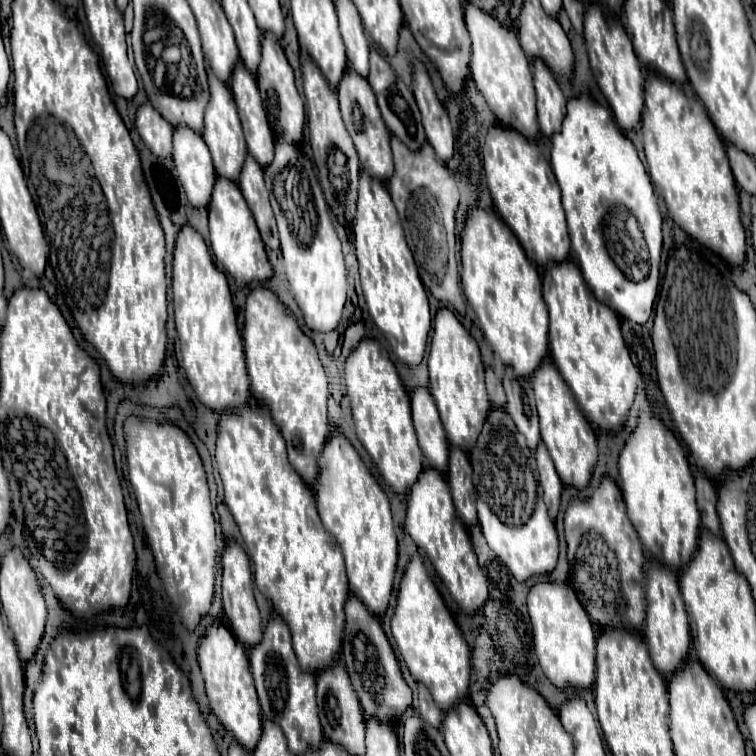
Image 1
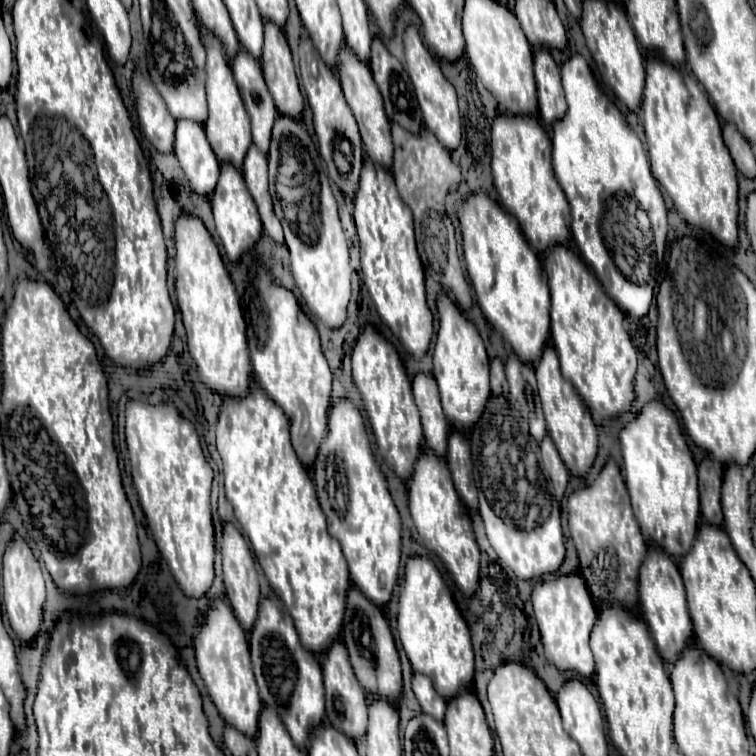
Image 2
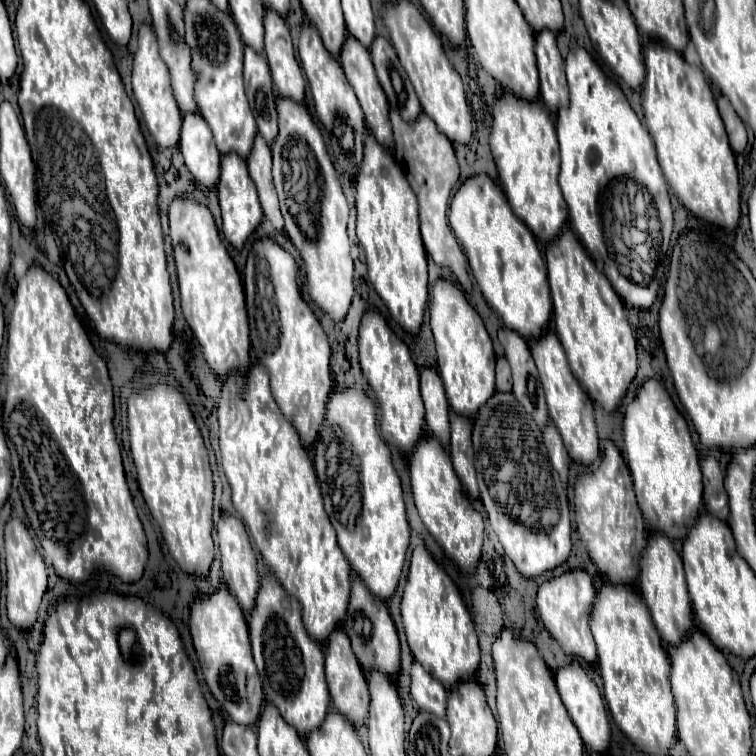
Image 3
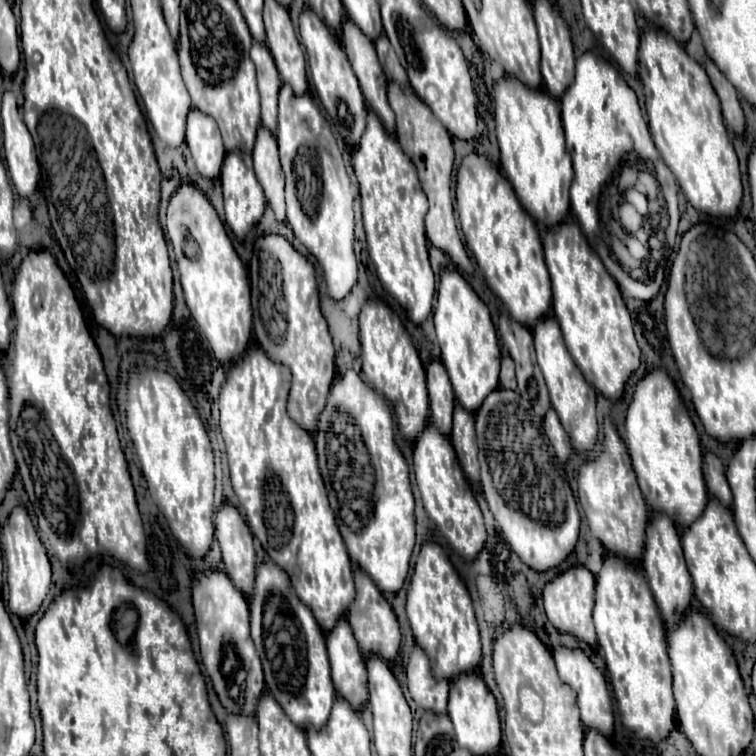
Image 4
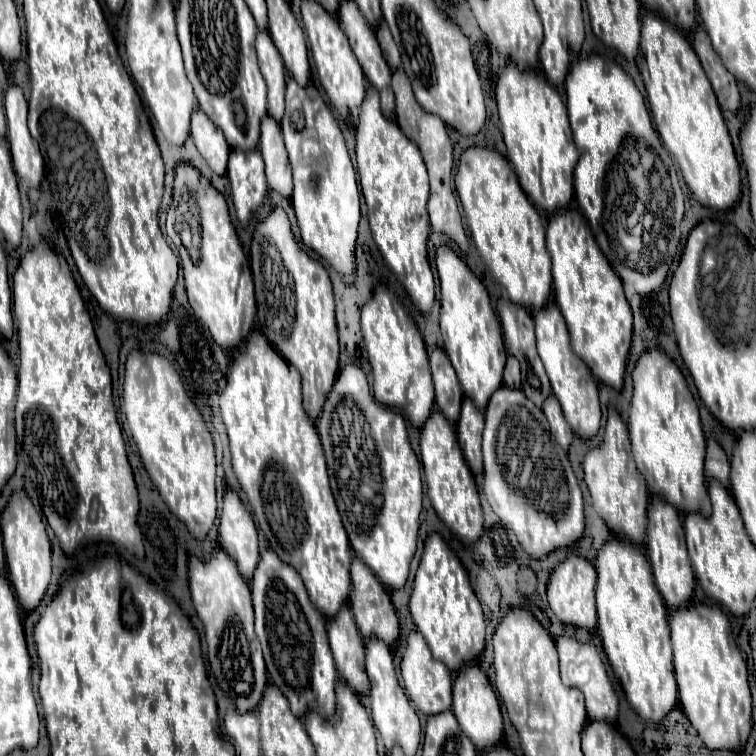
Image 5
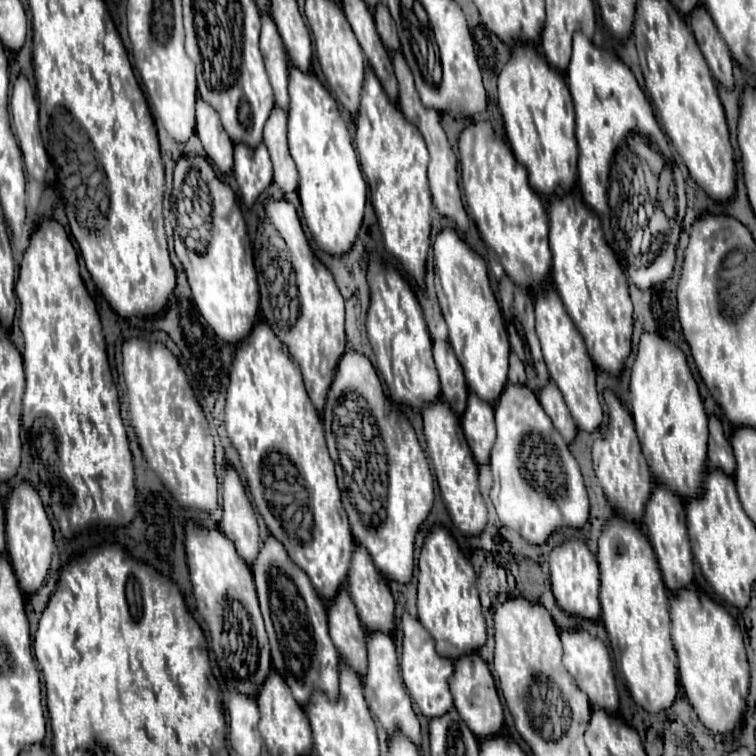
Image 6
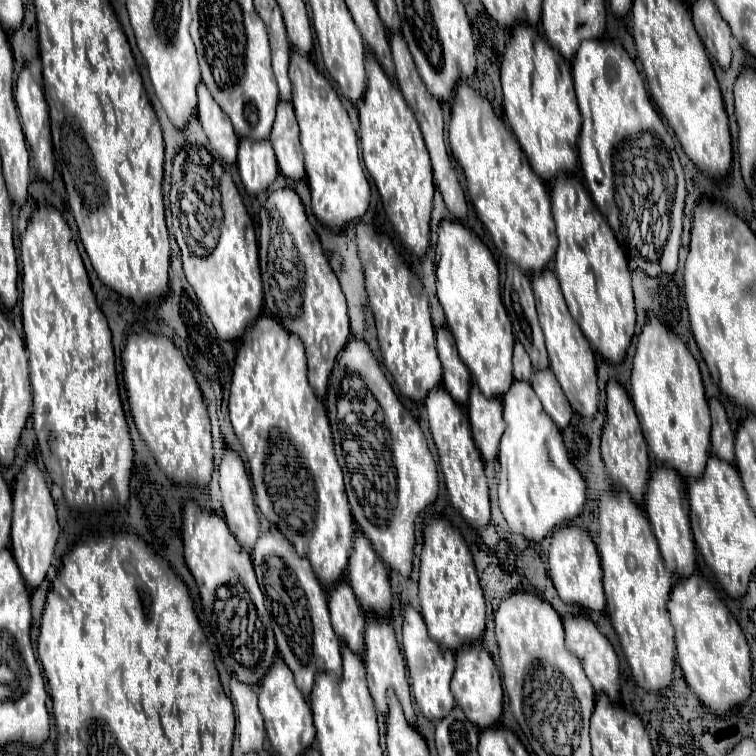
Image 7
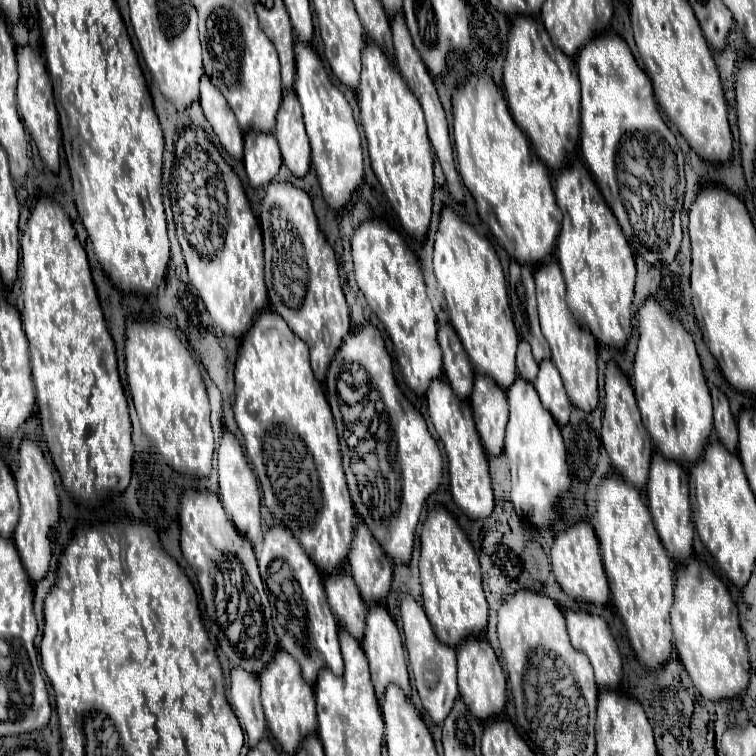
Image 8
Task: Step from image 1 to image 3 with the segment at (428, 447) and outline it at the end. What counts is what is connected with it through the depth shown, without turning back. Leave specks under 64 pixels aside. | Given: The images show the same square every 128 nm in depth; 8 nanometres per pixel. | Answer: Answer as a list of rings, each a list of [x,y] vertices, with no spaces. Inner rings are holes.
[[[426,368],[420,374],[420,390],[426,406],[426,424],[436,440],[444,448],[450,444],[450,424],[448,424],[448,412],[450,404],[446,398],[446,390],[442,384],[440,374],[434,368]]]

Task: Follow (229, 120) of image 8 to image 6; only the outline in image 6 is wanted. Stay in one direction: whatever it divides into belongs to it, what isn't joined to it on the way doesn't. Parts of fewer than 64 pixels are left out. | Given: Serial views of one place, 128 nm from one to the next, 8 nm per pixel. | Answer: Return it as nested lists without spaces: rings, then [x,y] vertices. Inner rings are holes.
[[[202,98],[196,100],[196,134],[200,136],[204,150],[208,158],[220,168],[222,172],[232,170],[232,140],[226,136],[226,130],[222,128],[218,112],[206,104]]]

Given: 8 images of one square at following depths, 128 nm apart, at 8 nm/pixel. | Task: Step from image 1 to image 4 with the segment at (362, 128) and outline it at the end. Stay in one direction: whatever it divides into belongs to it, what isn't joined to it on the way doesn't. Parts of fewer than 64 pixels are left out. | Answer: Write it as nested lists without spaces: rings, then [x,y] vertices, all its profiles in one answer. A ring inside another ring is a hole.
[[[348,16],[342,22],[342,46],[358,76],[368,106],[380,116],[386,130],[394,134],[394,112],[388,104],[388,80],[378,62],[374,42]]]

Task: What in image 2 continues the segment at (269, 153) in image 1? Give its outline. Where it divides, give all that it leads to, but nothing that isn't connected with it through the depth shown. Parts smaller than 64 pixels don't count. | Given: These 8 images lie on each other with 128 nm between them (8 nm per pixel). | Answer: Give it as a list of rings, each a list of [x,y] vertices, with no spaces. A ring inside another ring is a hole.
[[[240,48],[238,54],[234,56],[232,70],[234,70],[240,96],[246,106],[246,112],[252,120],[254,144],[266,154],[270,146],[270,134],[278,118],[278,108],[264,82],[260,62],[254,56],[250,56],[246,48]]]

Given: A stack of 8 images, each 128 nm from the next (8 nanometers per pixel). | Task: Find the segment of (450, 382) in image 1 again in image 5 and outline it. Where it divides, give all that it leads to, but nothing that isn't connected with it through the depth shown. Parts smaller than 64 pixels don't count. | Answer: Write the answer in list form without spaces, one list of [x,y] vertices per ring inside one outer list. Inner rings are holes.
[[[440,246],[436,250],[436,268],[442,288],[440,330],[444,350],[452,360],[464,394],[472,398],[480,410],[486,410],[490,396],[502,386],[502,372],[506,364],[502,326],[494,314],[486,286],[450,246]]]

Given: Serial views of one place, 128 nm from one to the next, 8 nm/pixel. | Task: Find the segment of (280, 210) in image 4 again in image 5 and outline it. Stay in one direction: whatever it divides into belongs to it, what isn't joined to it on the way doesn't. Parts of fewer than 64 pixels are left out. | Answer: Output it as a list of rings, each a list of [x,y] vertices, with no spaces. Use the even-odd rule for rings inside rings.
[[[272,116],[262,118],[260,152],[266,164],[266,180],[270,190],[290,198],[292,194],[292,170],[288,162],[288,152],[282,140],[282,128]]]

